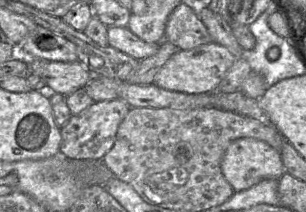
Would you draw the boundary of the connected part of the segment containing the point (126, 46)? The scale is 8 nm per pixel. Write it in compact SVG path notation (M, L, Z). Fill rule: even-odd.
M109 26L107 29L108 45L127 55L142 60L154 55L160 43L148 43L136 36L128 27Z

